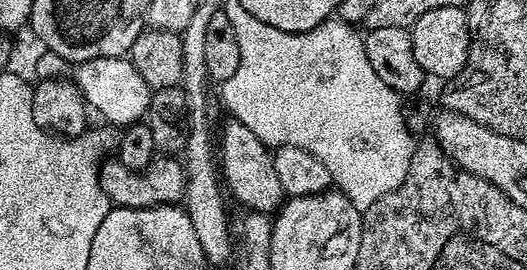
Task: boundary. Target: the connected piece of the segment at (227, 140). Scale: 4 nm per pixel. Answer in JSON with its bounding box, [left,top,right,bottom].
[218,118,286,213]

